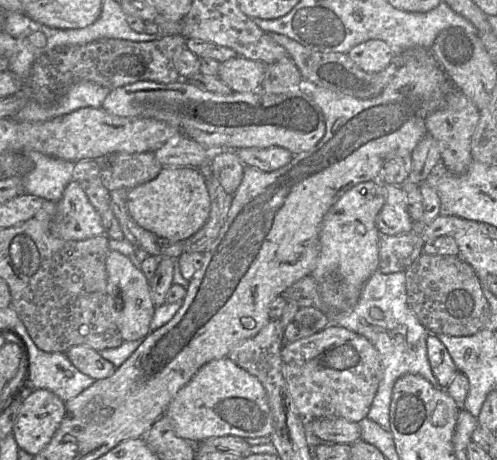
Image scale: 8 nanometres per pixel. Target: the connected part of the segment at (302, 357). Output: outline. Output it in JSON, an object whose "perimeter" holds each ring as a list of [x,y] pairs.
{"perimeter":[[[330,323],[314,335],[294,342],[285,341],[280,354],[282,373],[288,391],[297,411],[305,420],[344,418],[358,423],[367,416],[383,377],[383,365],[378,351],[365,337]]]}

